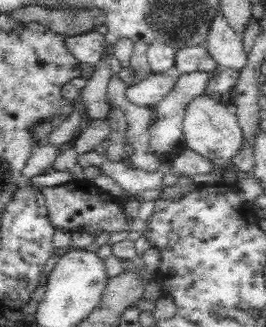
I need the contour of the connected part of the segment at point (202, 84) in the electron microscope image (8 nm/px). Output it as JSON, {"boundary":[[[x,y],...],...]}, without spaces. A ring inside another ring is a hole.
{"boundary":[[[192,71],[192,73],[184,73],[178,77],[178,81],[174,83],[172,89],[165,95],[153,109],[151,120],[149,122],[150,132],[150,151],[160,162],[168,161],[175,158],[183,146],[183,119],[185,116],[185,107],[187,101],[190,101],[195,95],[204,93],[206,85],[209,83],[214,73],[210,71]]]}

